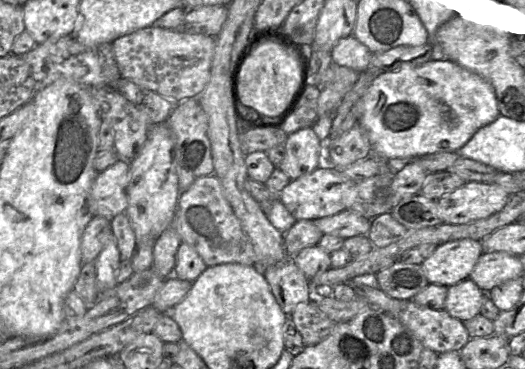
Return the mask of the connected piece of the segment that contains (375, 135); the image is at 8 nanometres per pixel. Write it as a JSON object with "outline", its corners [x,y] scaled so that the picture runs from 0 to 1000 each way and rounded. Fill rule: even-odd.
{"outline":[[[819,160],[789,182],[731,192],[709,220],[680,276],[680,295],[682,339],[701,369],[709,423],[737,431],[752,447],[817,417],[872,412],[912,350],[952,314],[937,230],[857,160]]]}

